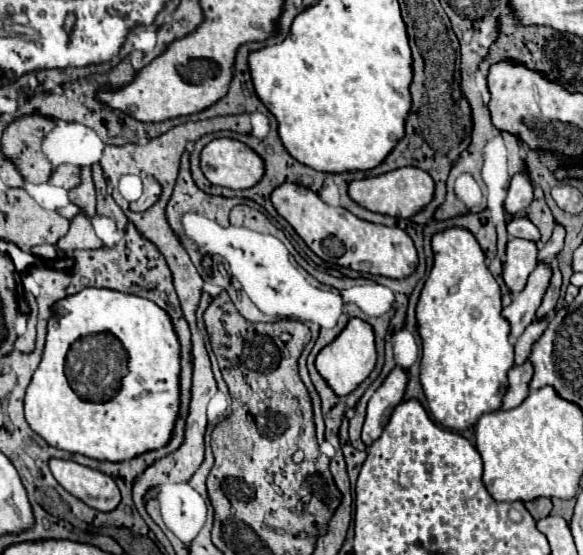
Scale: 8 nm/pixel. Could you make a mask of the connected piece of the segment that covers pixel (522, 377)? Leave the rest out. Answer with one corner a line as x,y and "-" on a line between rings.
525,361
525,365
515,365
513,369
509,369
509,387
501,403
503,411
517,407
527,397
531,377
533,377
533,367
529,361

